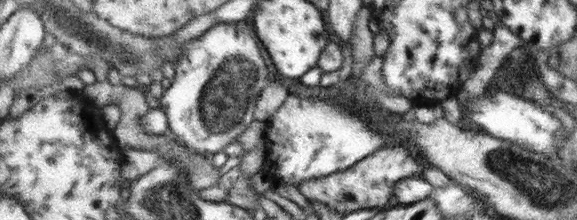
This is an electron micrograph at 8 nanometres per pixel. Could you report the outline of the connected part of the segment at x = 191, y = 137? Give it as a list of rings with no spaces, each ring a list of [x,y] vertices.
[[[245,21],[214,25],[200,37],[187,42],[183,52],[180,62],[175,65],[173,83],[163,91],[160,98],[160,107],[167,114],[169,130],[180,144],[194,152],[216,154],[236,142],[238,136],[255,119],[256,102],[268,85],[268,76],[272,76],[272,70],[268,70],[262,48],[258,46],[254,32],[250,30],[250,24]]]

